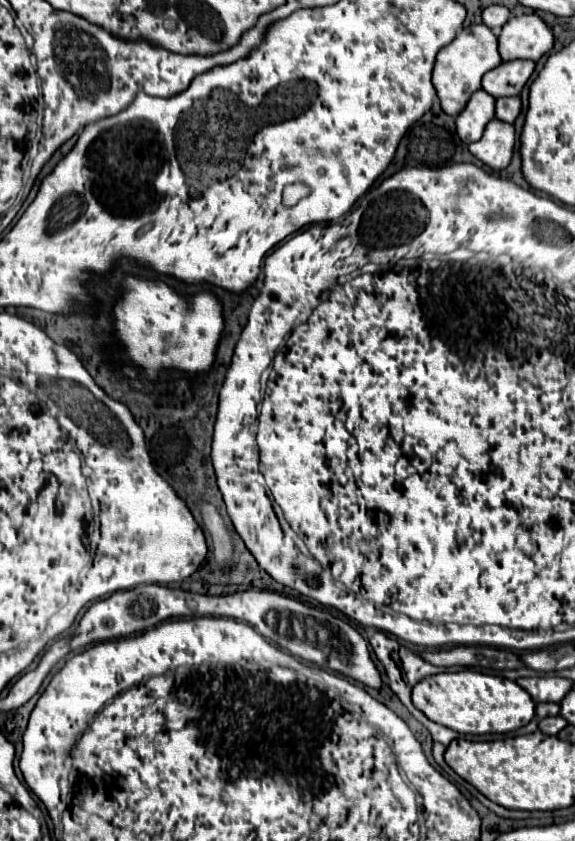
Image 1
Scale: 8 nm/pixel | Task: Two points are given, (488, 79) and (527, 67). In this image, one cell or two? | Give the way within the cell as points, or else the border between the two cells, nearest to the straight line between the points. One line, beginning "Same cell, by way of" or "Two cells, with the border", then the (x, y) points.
Same cell, by way of (505, 68), (521, 78)

